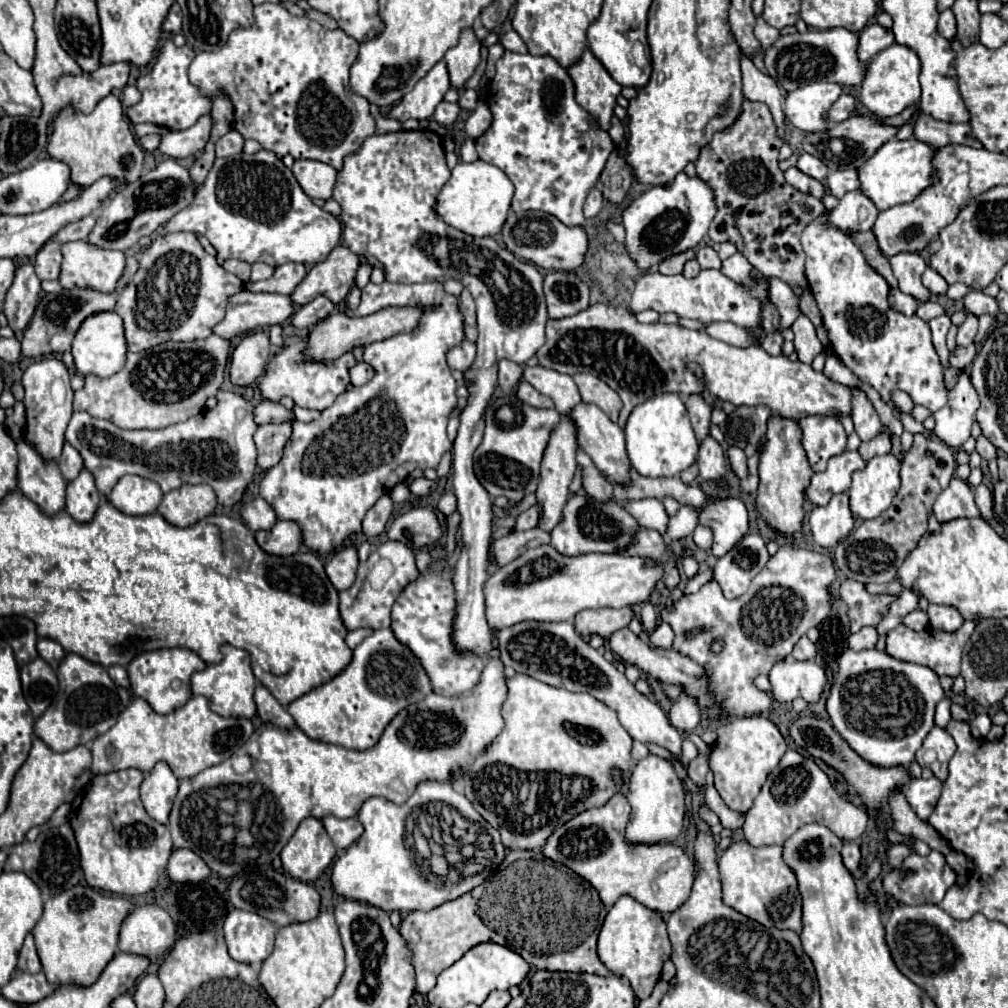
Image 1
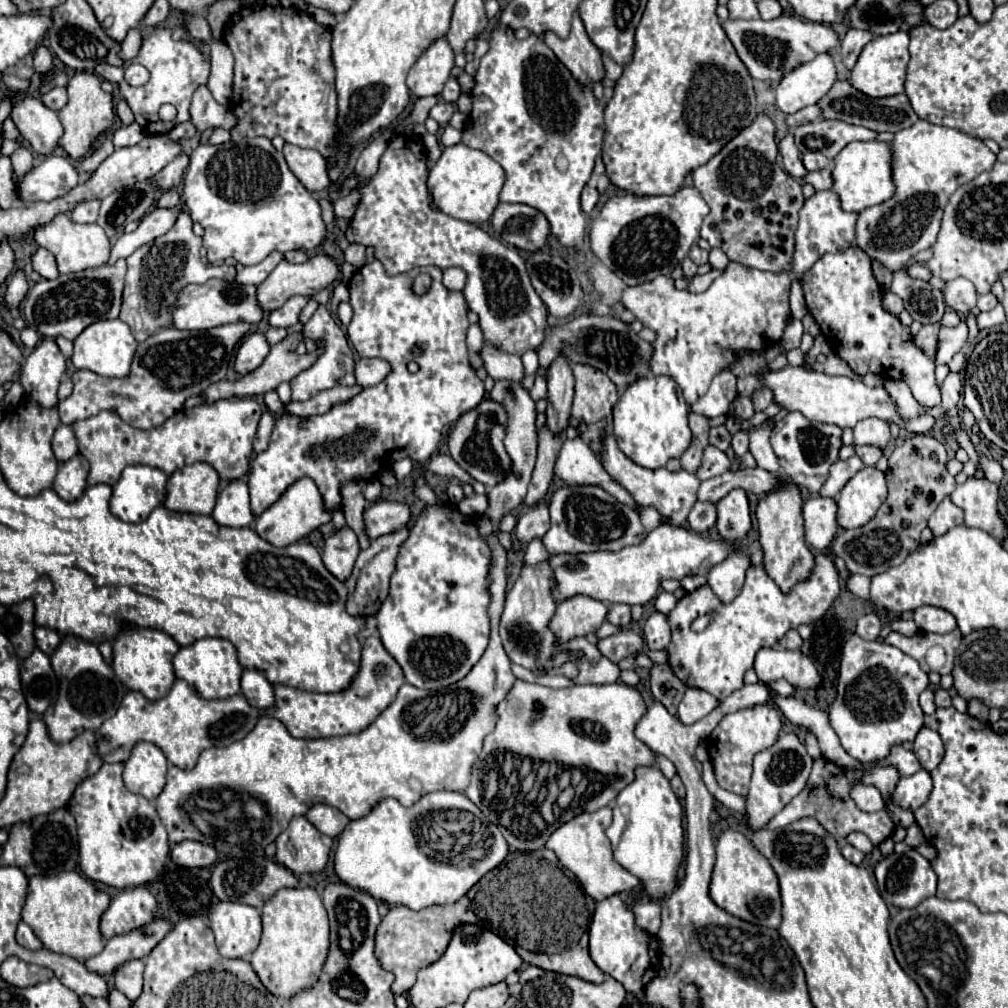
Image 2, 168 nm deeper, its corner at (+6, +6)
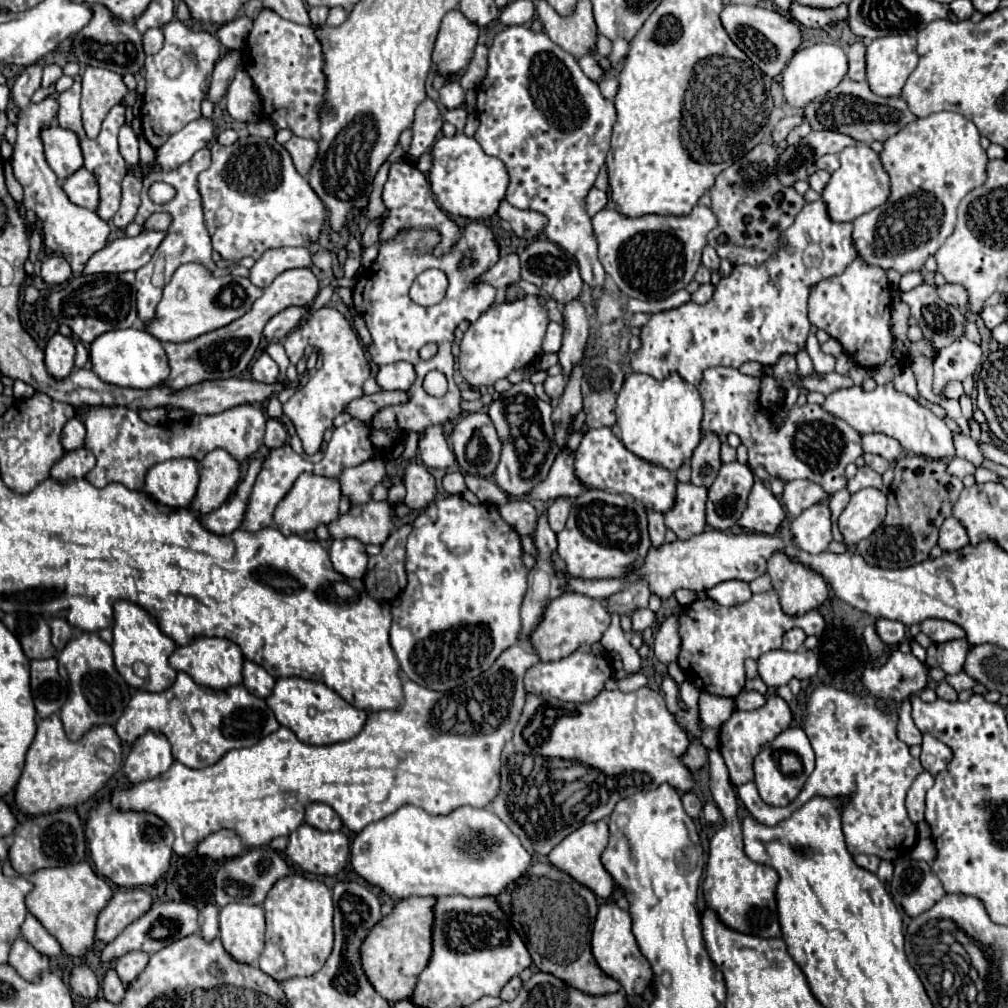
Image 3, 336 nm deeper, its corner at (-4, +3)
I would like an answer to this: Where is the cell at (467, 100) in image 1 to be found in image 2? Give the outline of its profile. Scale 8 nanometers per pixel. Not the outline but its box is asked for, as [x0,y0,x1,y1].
[440,78,460,104]

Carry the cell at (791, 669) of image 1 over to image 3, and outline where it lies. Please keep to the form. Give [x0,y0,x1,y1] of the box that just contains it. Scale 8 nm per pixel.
[758,649,818,687]

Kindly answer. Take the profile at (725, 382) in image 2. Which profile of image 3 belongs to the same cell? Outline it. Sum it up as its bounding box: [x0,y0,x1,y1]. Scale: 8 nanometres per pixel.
[698,367,862,495]

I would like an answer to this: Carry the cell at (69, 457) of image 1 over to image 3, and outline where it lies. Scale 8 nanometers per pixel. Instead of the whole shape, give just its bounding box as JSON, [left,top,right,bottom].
[62,417,86,451]

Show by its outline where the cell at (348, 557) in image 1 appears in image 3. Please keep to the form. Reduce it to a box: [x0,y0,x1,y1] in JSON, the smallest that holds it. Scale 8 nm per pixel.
[330,539,368,579]

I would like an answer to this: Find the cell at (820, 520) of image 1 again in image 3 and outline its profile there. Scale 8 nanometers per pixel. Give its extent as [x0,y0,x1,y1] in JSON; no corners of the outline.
[790,503,832,555]

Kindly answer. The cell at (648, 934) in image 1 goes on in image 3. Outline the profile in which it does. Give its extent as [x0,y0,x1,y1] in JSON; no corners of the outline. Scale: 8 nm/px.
[592,903,654,995]

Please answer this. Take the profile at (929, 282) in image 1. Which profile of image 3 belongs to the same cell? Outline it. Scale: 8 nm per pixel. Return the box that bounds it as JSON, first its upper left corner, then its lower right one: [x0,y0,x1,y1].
[898,271,924,291]

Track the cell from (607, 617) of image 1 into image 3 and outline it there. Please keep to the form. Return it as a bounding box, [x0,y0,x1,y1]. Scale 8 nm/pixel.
[532,593,610,661]

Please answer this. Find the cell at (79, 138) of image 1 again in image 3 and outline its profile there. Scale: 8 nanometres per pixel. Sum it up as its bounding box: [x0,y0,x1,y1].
[82,67,126,139]

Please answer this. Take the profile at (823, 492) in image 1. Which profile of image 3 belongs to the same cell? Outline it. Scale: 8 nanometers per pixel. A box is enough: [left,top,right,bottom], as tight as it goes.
[848,465,884,493]

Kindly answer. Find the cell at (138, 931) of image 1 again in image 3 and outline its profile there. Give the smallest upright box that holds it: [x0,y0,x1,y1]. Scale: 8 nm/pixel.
[96,889,152,943]

